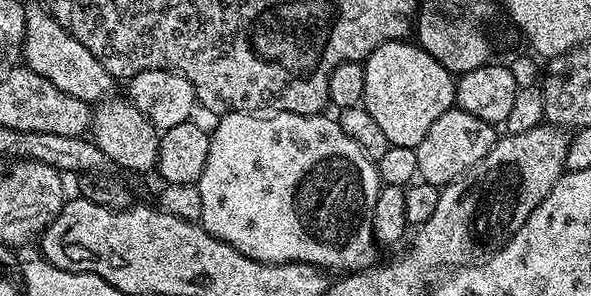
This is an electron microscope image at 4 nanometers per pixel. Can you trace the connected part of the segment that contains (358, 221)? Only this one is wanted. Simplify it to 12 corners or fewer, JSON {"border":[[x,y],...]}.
{"border":[[231,111],[197,182],[260,263],[378,262],[377,165],[328,114]]}

